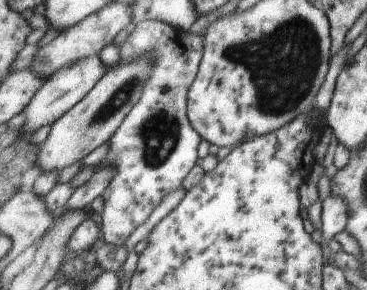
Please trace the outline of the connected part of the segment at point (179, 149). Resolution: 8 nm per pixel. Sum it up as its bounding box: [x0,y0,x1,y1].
[70,20,205,253]

